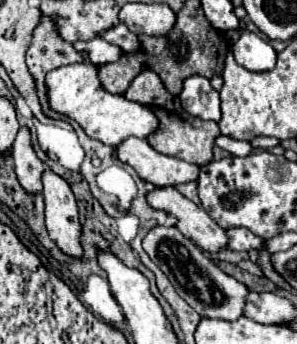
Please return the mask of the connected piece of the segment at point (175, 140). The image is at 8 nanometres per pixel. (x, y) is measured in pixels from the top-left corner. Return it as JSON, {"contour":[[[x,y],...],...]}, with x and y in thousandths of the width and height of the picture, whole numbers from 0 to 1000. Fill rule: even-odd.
{"contour":[[[485,201],[431,253],[424,265],[424,288],[438,294],[465,294],[465,299],[492,299],[512,311],[512,323],[532,334],[539,346],[539,369],[519,392],[505,392],[492,410],[539,445],[552,451],[579,451],[579,456],[599,456],[599,462],[620,462],[633,474],[653,474],[653,480],[700,480],[721,456],[721,410],[727,398],[741,398],[741,375],[734,375],[734,358],[721,352],[687,352],[687,346],[667,346],[626,323],[613,323],[613,305],[606,305],[606,288],[572,276],[552,253],[552,241],[539,235],[539,224],[505,206],[505,201]]]}

